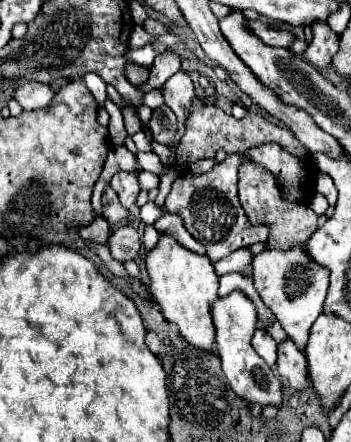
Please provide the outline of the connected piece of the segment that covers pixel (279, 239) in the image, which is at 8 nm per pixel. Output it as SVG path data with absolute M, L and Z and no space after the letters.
M255 166L255 170L249 170L249 174L245 174L245 167L240 167L238 173L238 197L241 200L243 210L247 212L247 218L253 224L269 224L271 226L271 236L269 236L267 248L285 250L289 246L303 244L317 230L317 218L319 216L313 212L309 204L307 202L303 202L303 204L283 202L273 176L261 166Z

